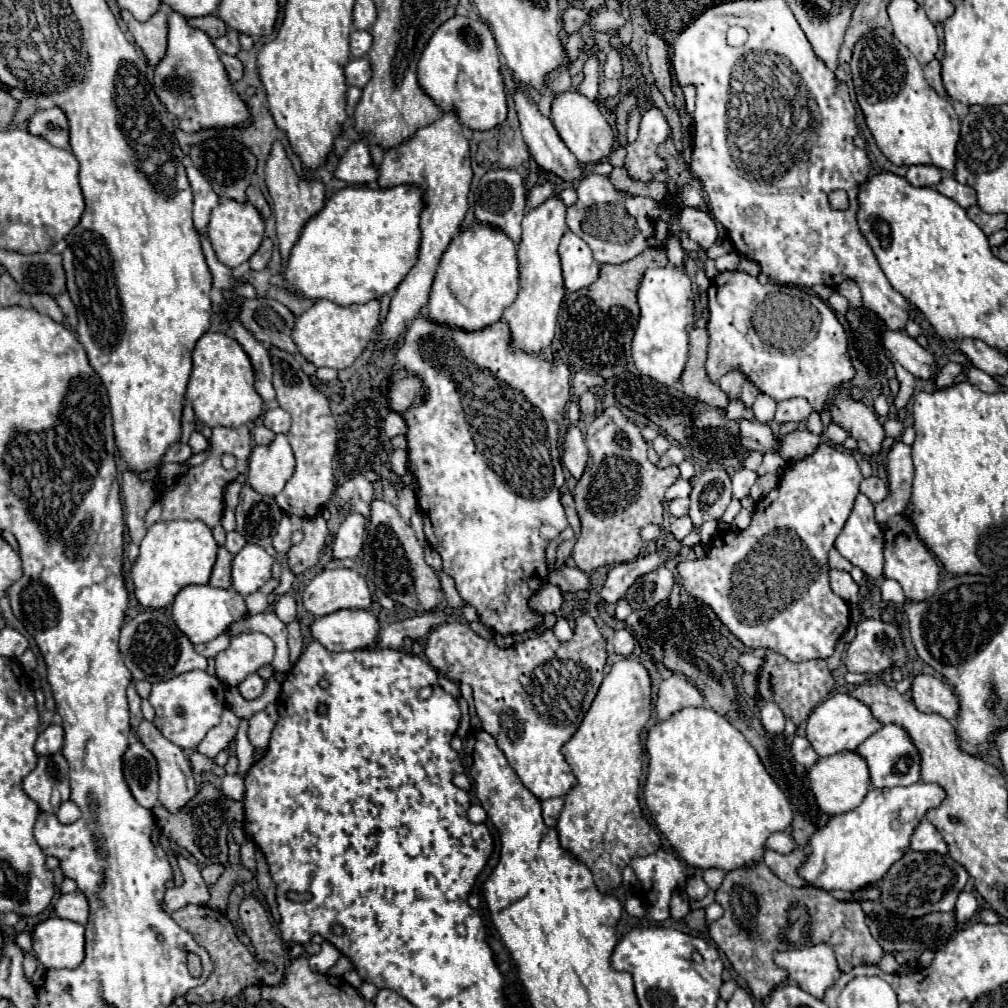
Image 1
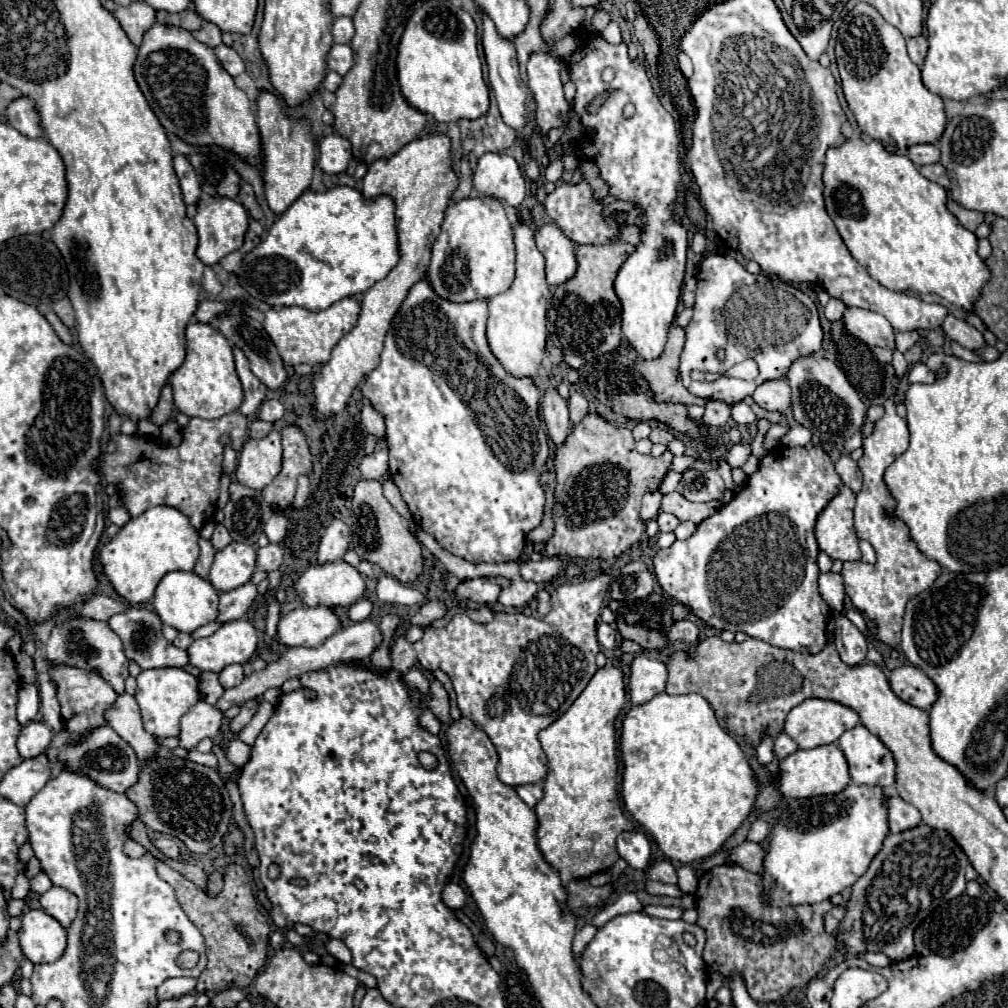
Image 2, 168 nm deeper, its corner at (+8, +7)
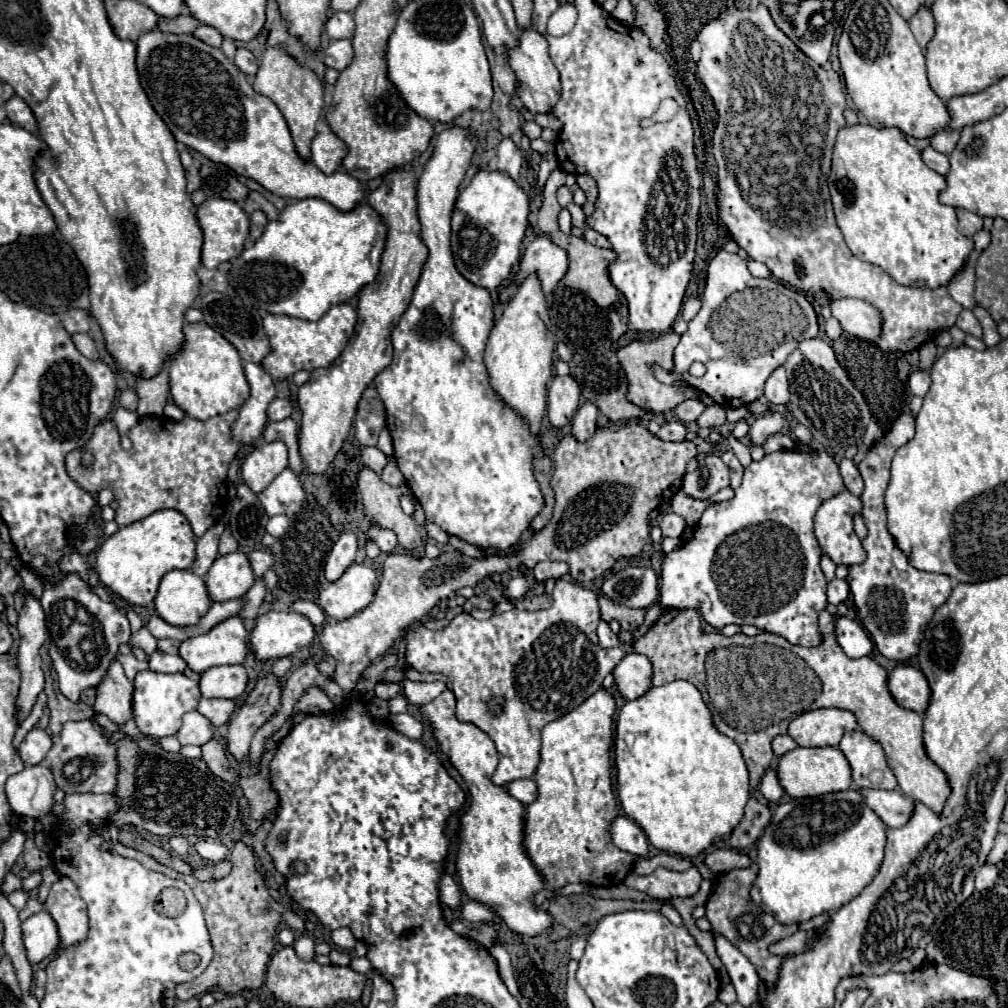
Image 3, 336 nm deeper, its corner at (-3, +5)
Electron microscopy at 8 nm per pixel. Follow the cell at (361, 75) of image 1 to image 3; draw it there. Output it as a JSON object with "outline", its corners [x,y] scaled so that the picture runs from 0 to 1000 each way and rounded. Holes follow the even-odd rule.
{"outline":[[[333,39],[333,41],[327,41],[321,51],[321,63],[323,66],[329,66],[329,68],[341,68],[347,61],[349,61],[349,43],[345,39]]]}

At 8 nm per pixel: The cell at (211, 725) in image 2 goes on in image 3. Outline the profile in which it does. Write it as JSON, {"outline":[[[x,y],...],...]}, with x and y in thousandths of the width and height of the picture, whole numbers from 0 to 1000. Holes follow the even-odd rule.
{"outline":[[[188,705],[181,711],[181,721],[177,723],[175,731],[181,739],[202,739],[212,731],[212,727],[214,723],[210,721],[210,717],[206,717],[206,713],[202,713],[202,709]]]}

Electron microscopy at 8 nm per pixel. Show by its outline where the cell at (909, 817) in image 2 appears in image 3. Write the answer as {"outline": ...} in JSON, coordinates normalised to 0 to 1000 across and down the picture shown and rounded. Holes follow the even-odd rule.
{"outline":[[[853,783],[857,797],[879,816],[879,820],[895,820],[905,809],[905,793],[895,785],[875,785],[875,783]]]}

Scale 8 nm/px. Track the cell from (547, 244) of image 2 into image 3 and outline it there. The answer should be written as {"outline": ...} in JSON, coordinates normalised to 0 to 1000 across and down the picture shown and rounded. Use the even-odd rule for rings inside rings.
{"outline":[[[536,233],[526,243],[522,243],[522,247],[516,255],[516,261],[514,261],[514,269],[512,269],[508,281],[504,281],[500,287],[496,287],[494,299],[498,303],[502,303],[508,297],[508,293],[512,291],[514,283],[524,273],[532,273],[536,277],[538,289],[546,291],[552,287],[554,279],[560,275],[560,269],[563,269],[562,249],[552,245],[544,235]]]}

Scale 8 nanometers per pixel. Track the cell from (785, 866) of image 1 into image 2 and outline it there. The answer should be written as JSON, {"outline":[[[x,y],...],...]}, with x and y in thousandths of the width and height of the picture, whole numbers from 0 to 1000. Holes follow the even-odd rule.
{"outline":[[[739,834],[737,838],[733,838],[731,842],[727,842],[721,850],[721,856],[731,856],[737,862],[745,864],[745,866],[757,866],[759,858],[759,840],[755,836],[747,836],[747,834]]]}

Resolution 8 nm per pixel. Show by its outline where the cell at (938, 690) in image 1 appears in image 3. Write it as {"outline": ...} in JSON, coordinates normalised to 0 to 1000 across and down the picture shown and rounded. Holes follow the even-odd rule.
{"outline":[[[891,660],[881,670],[881,686],[885,693],[903,705],[917,707],[917,701],[921,701],[921,689],[923,682],[917,674],[917,668],[903,662],[903,660]]]}

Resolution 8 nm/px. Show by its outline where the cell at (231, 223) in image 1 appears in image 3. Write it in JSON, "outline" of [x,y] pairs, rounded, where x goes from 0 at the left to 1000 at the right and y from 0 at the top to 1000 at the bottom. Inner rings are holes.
{"outline":[[[206,197],[194,207],[196,223],[202,231],[202,243],[200,243],[200,263],[206,267],[214,267],[214,263],[232,257],[242,247],[242,239],[246,235],[248,219],[242,207],[236,201],[230,201],[226,197]]]}

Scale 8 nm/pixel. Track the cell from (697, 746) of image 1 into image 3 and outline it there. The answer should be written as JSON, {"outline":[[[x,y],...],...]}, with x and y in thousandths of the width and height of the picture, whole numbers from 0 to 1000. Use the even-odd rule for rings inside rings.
{"outline":[[[667,676],[655,682],[645,682],[637,691],[621,695],[613,703],[609,757],[611,787],[617,803],[639,822],[643,834],[661,846],[681,850],[694,848],[704,840],[708,830],[722,828],[730,816],[734,816],[738,799],[744,793],[742,763],[734,749],[734,741],[710,725],[702,701],[687,678]]]}

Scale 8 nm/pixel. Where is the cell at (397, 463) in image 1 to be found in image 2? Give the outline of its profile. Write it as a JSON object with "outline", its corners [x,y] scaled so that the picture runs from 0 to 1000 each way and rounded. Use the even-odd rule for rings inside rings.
{"outline":[[[384,445],[372,447],[368,453],[362,453],[356,461],[360,475],[376,475],[378,471],[384,471],[386,469],[386,459],[384,457],[386,457],[386,447]]]}

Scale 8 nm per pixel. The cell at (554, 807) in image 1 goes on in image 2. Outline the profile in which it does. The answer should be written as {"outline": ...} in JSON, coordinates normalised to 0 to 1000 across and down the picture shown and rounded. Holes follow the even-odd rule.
{"outline":[[[515,779],[513,787],[527,803],[533,799],[533,795],[539,793],[539,781],[537,779]]]}

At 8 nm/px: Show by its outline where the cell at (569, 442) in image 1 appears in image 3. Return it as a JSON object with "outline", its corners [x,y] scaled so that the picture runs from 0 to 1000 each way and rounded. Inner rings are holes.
{"outline":[[[552,372],[544,386],[544,414],[550,424],[565,420],[575,402],[575,384],[565,372]]]}

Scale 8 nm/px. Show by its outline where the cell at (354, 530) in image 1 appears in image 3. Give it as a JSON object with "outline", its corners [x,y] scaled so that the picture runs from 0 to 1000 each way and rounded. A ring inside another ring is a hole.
{"outline":[[[343,527],[337,531],[333,541],[329,543],[325,555],[323,555],[323,574],[333,576],[337,570],[351,559],[353,555],[353,545],[355,545],[355,533],[349,527]]]}

